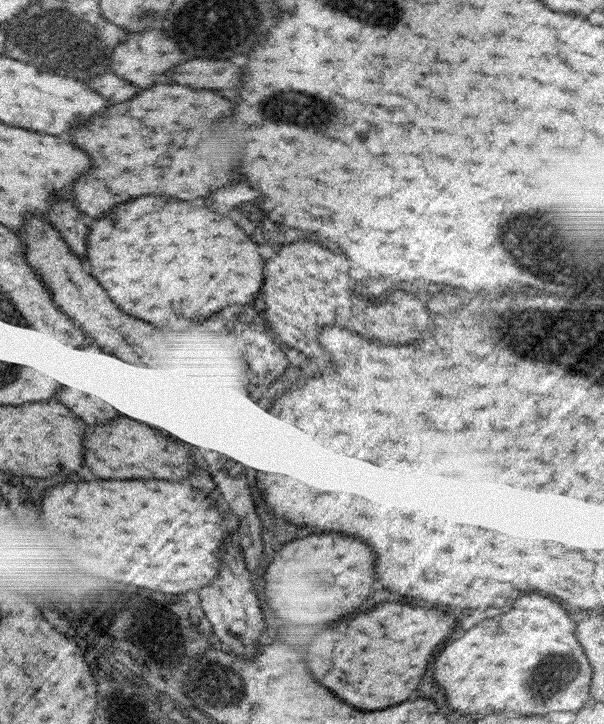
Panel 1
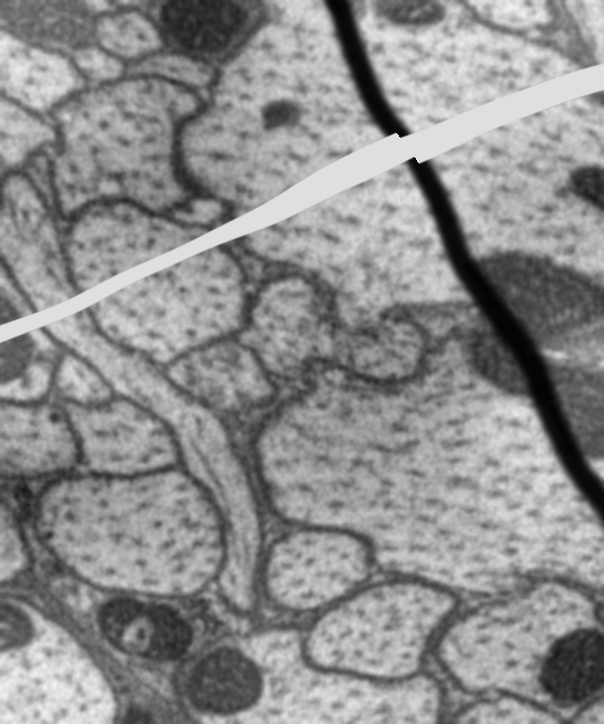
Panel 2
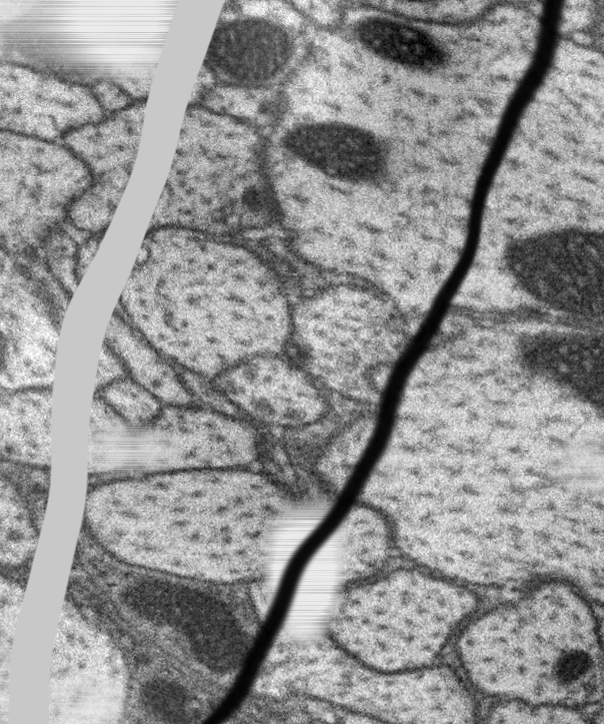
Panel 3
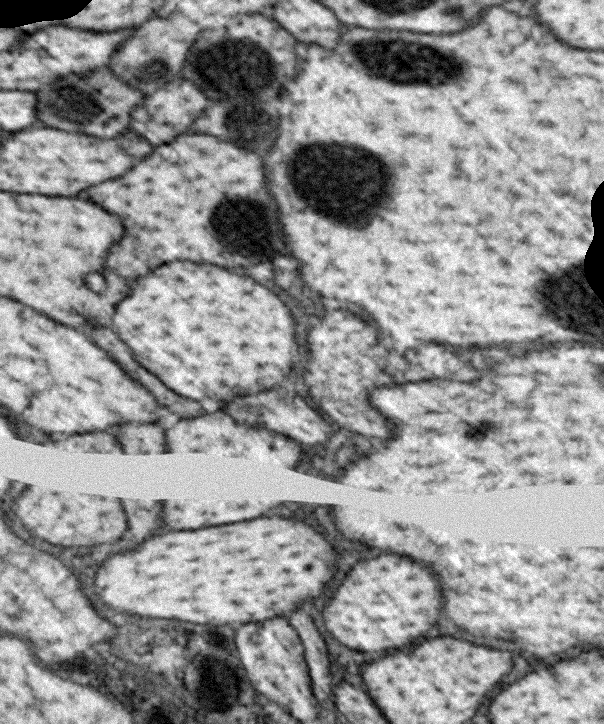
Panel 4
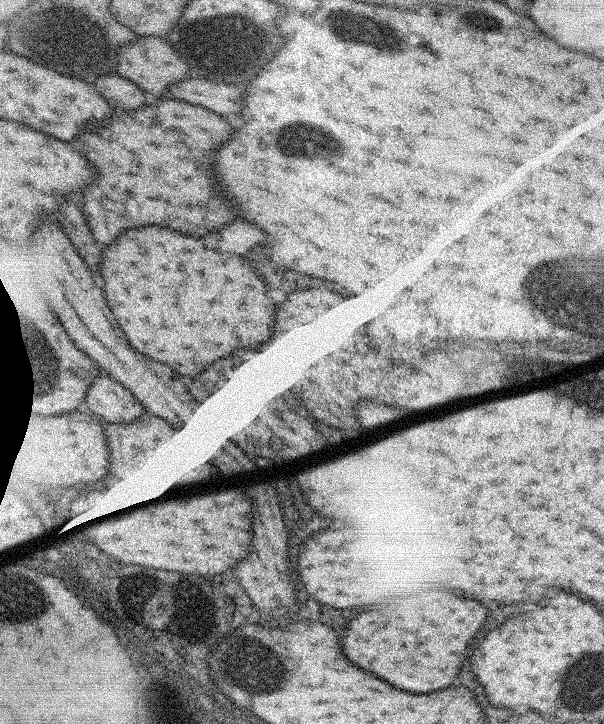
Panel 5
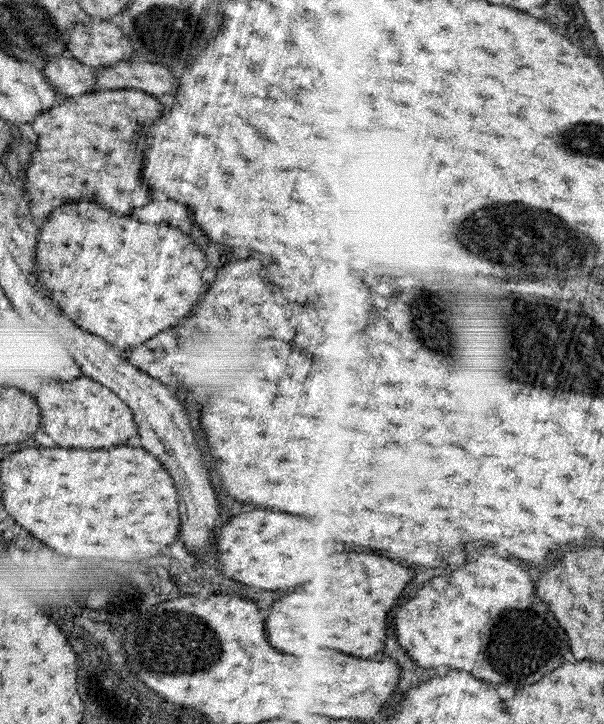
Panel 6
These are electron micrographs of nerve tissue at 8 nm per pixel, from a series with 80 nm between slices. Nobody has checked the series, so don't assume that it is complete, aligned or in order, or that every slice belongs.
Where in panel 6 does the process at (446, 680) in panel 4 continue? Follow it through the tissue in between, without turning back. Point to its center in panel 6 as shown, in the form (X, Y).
(345, 602)

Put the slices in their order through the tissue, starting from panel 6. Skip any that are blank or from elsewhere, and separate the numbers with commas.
6, 2, 5, 1, 3, 4

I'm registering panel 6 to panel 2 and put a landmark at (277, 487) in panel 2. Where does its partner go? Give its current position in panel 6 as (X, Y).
(241, 465)

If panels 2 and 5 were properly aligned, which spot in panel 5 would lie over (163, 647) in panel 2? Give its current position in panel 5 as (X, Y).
(180, 623)

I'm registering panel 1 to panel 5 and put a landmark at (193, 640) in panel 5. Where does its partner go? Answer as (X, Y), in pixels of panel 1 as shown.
(151, 654)

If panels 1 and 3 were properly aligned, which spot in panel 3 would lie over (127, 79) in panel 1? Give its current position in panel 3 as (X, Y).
(113, 86)

